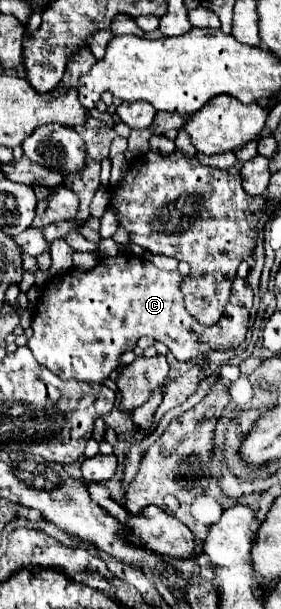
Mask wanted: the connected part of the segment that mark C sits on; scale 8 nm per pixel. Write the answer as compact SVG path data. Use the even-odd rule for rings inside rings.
M103 257L91 271L73 269L61 277L53 277L37 303L33 317L33 337L29 339L29 349L33 351L37 363L45 365L51 373L61 379L75 379L85 383L103 383L109 373L119 365L119 359L125 351L131 351L139 337L149 335L155 341L161 341L169 347L177 361L191 361L209 351L227 351L235 349L245 341L249 325L249 311L253 305L253 291L247 281L235 279L231 286L229 311L213 327L203 327L193 317L189 317L183 307L181 297L183 277L177 271L161 271L151 261L141 257Z

